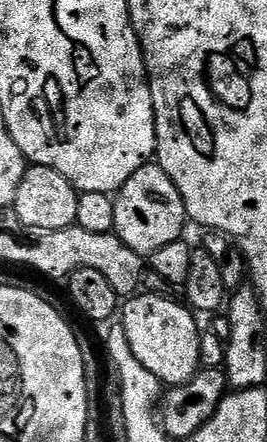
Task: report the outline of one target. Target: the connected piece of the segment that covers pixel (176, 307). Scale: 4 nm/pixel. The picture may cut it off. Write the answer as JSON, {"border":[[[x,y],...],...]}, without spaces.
{"border":[[[139,293],[127,298],[120,311],[120,327],[126,332],[132,353],[136,353],[136,361],[140,361],[140,365],[164,385],[175,387],[198,374],[202,361],[202,337],[200,326],[194,320],[195,312],[189,306],[166,297],[162,293]]]}

